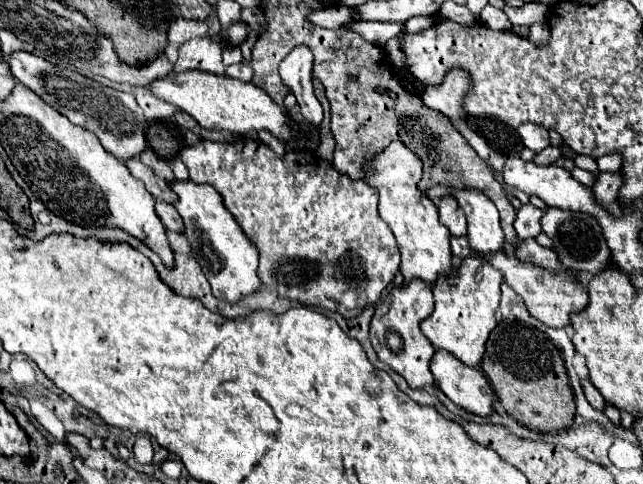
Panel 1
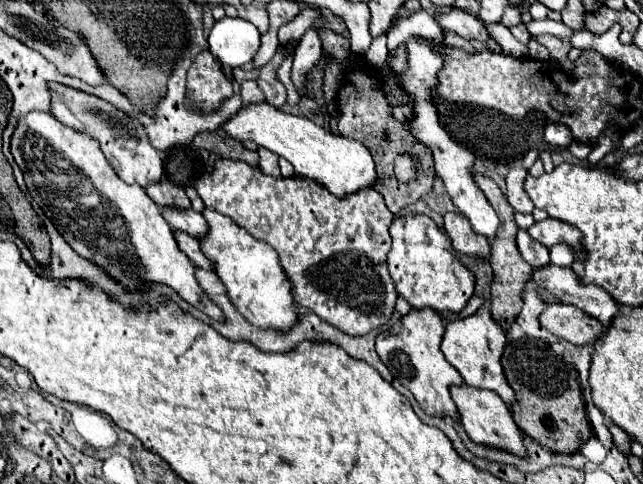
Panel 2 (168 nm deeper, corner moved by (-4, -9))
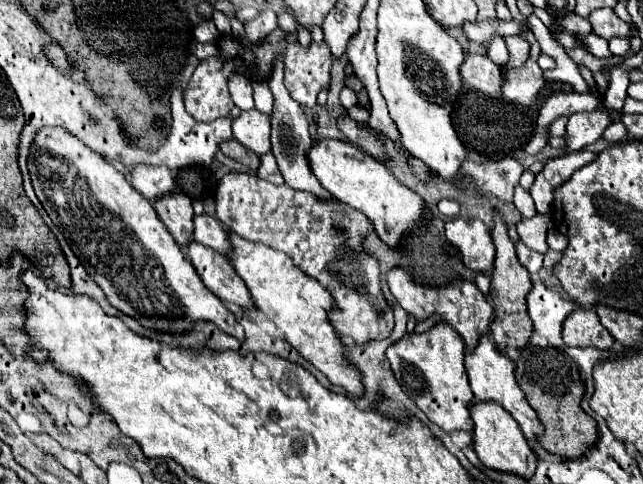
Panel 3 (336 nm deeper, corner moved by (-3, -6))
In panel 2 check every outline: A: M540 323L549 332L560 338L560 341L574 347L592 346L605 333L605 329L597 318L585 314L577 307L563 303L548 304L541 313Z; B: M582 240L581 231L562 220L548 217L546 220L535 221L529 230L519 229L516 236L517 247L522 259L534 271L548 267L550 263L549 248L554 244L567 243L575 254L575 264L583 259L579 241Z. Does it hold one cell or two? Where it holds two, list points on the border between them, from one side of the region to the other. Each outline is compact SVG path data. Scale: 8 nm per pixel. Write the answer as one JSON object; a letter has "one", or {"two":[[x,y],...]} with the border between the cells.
{"A":"one","B":{"two":[[527,230],[536,241],[547,249]]}}

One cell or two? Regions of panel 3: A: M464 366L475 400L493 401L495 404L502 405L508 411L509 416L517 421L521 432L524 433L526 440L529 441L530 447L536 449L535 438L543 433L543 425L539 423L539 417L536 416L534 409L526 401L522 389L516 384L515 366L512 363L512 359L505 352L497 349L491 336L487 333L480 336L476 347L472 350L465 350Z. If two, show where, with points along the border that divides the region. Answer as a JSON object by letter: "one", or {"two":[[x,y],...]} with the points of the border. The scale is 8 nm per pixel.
{"A":"one"}

